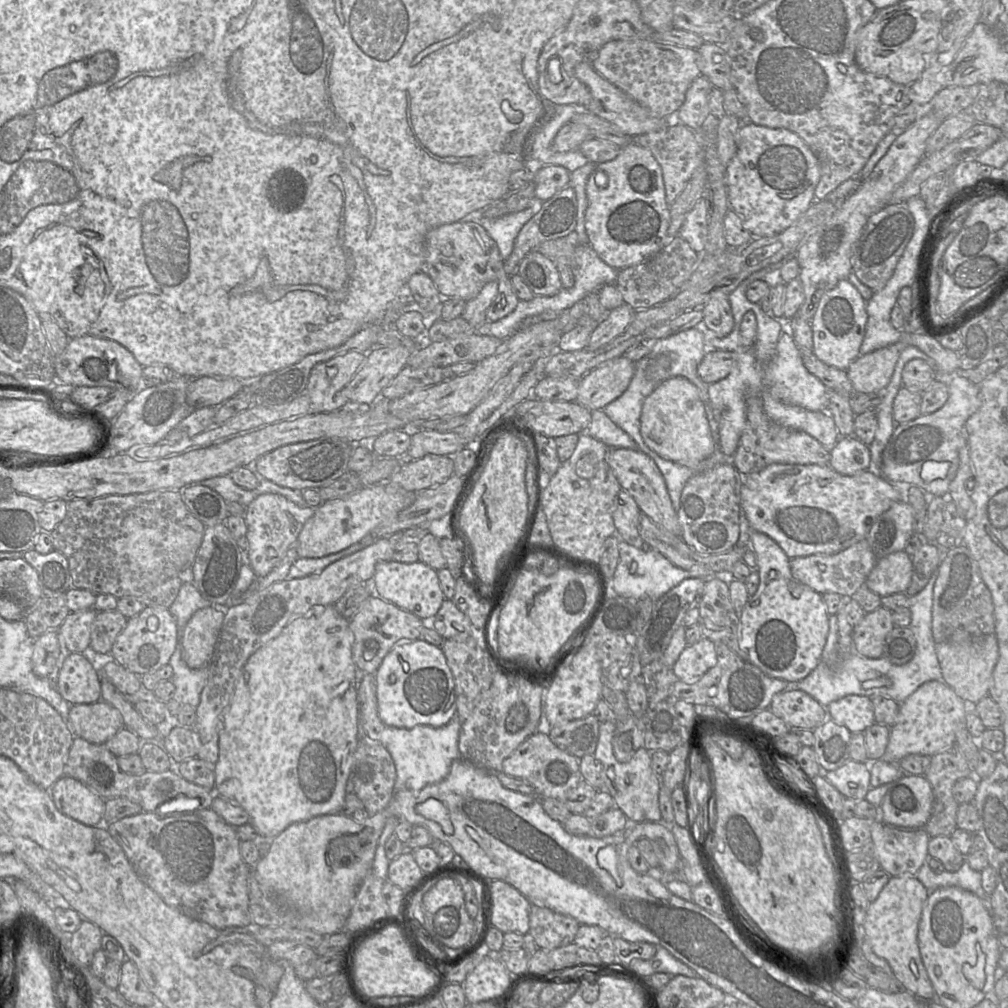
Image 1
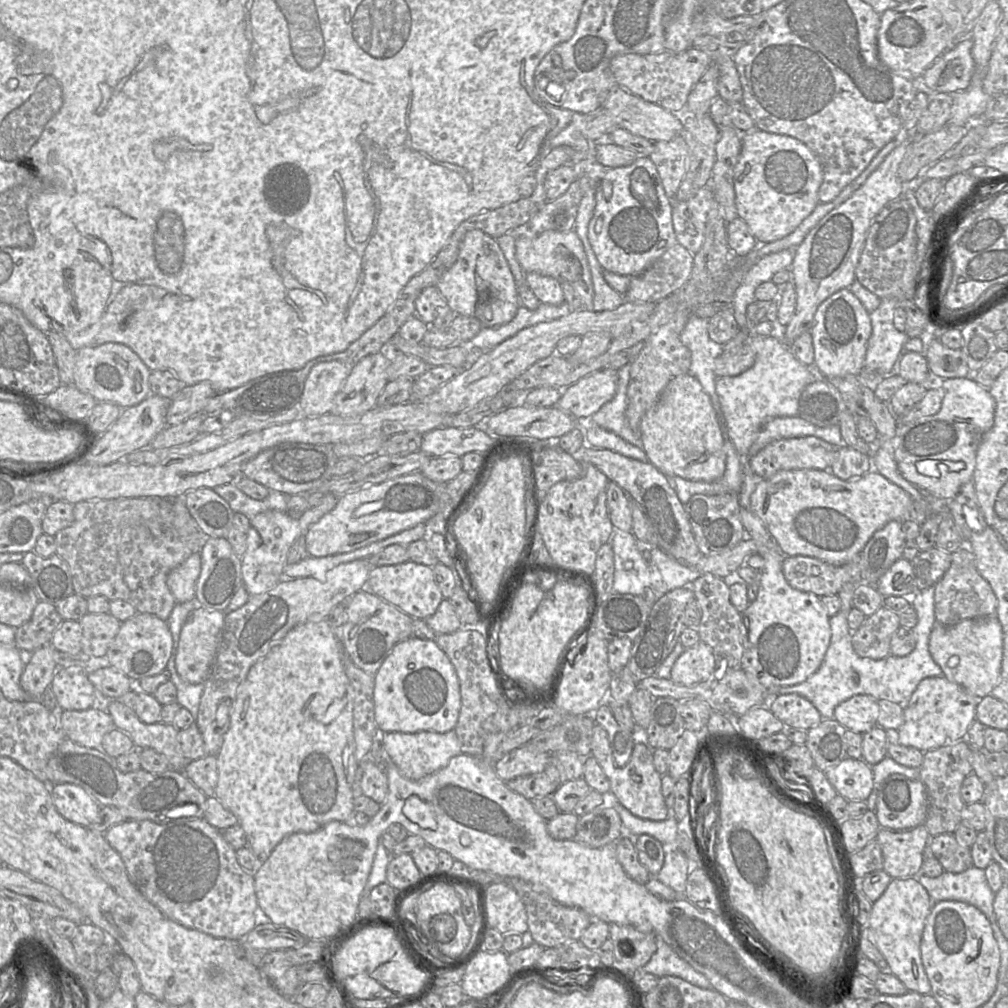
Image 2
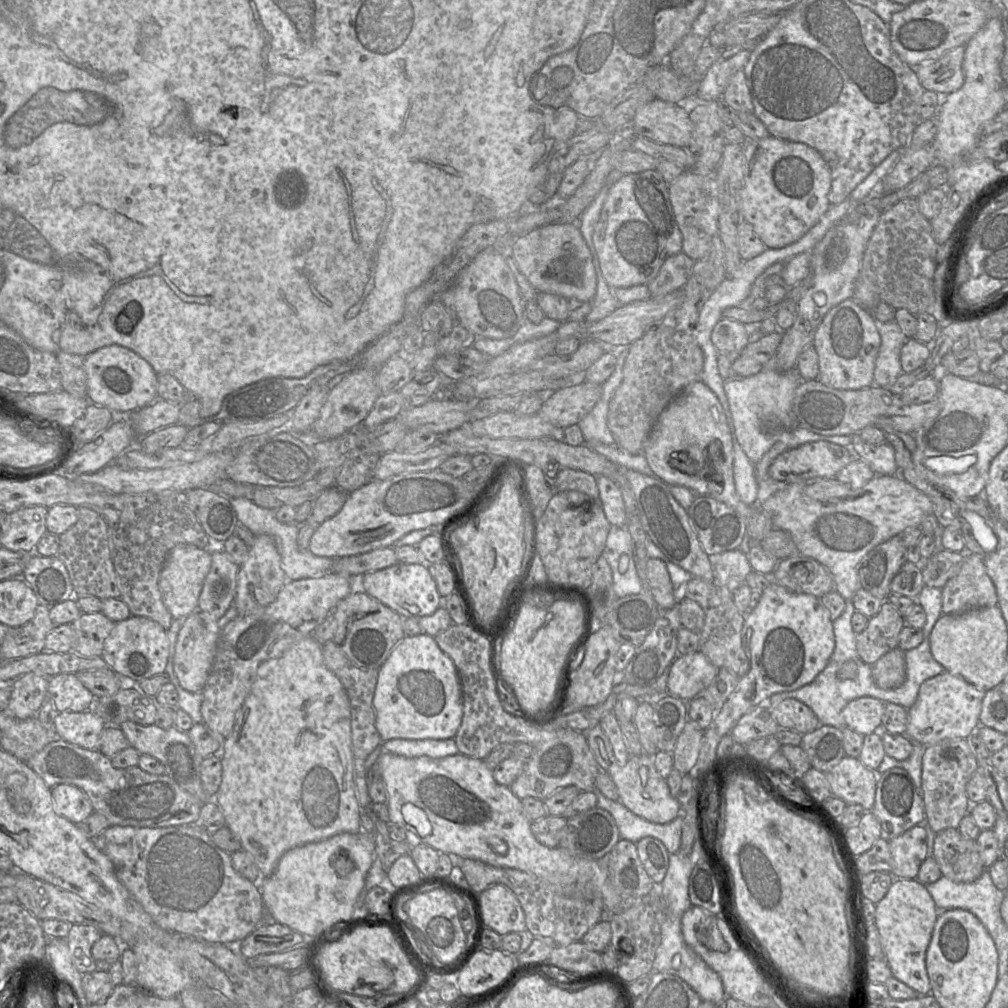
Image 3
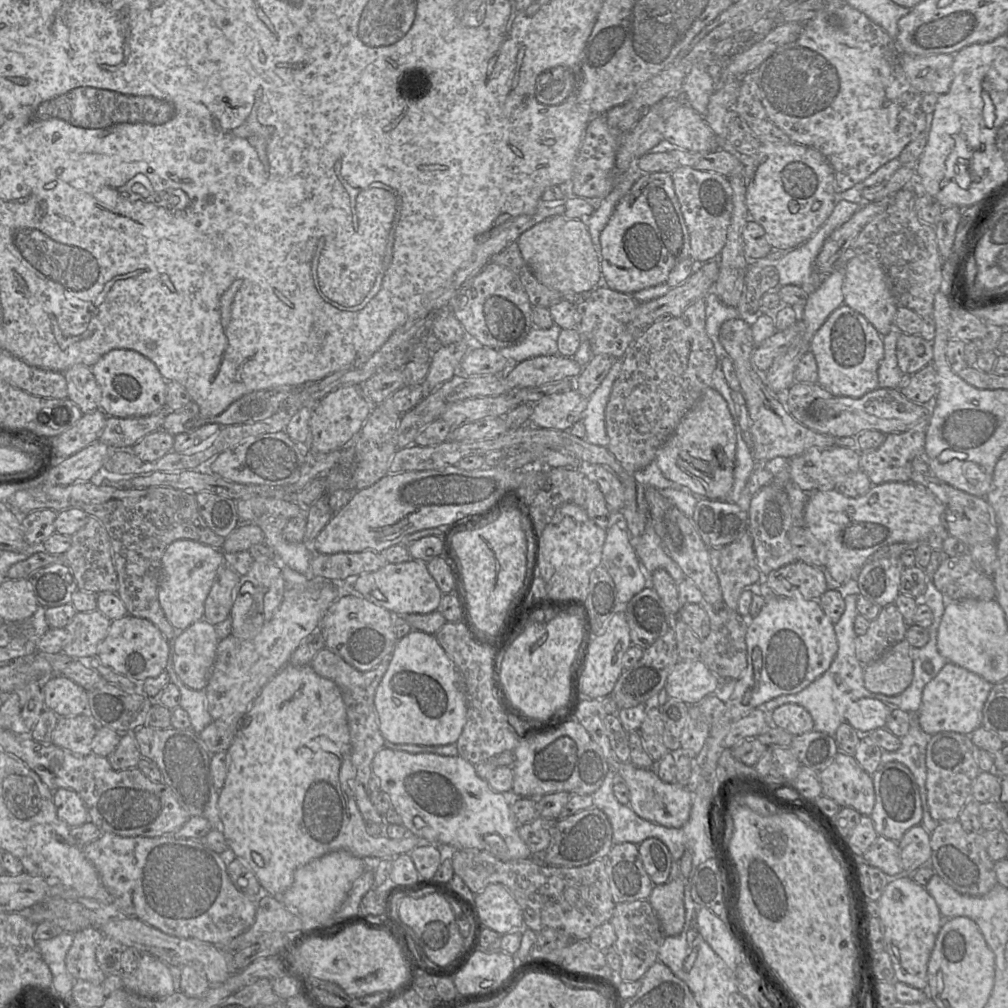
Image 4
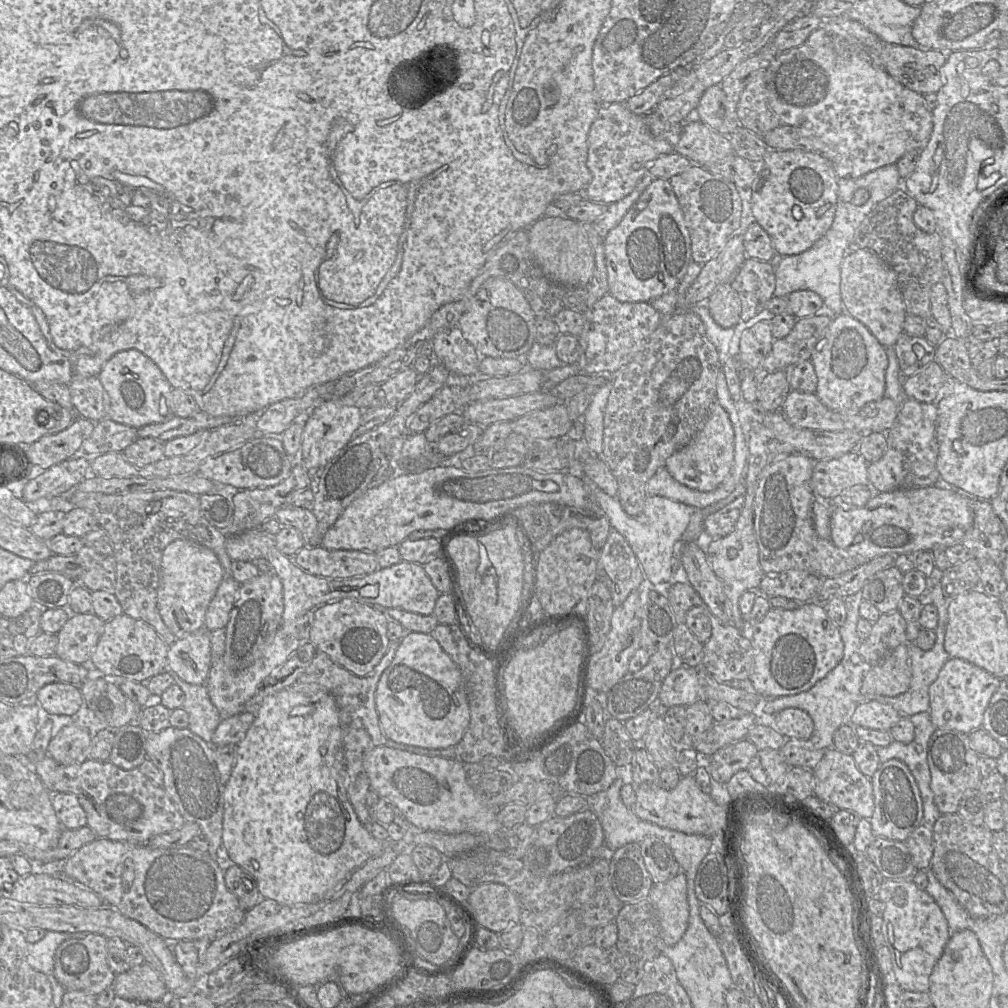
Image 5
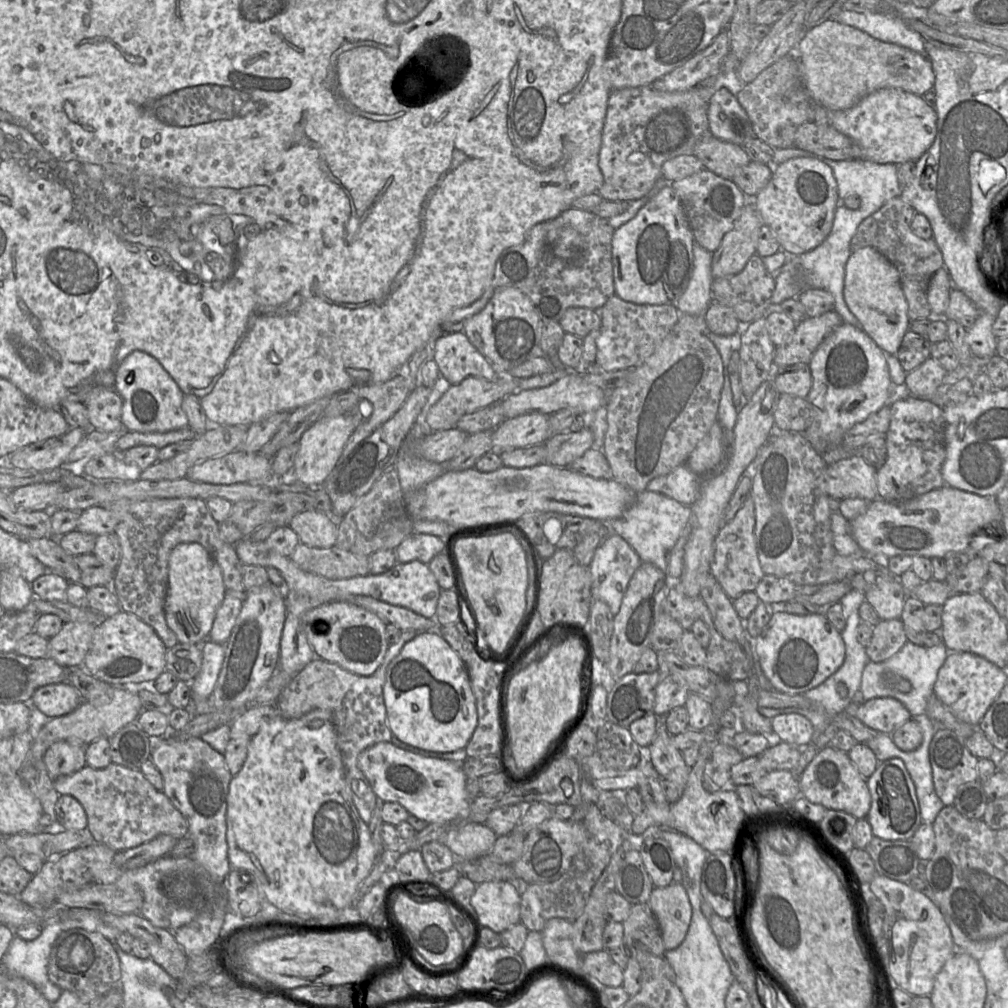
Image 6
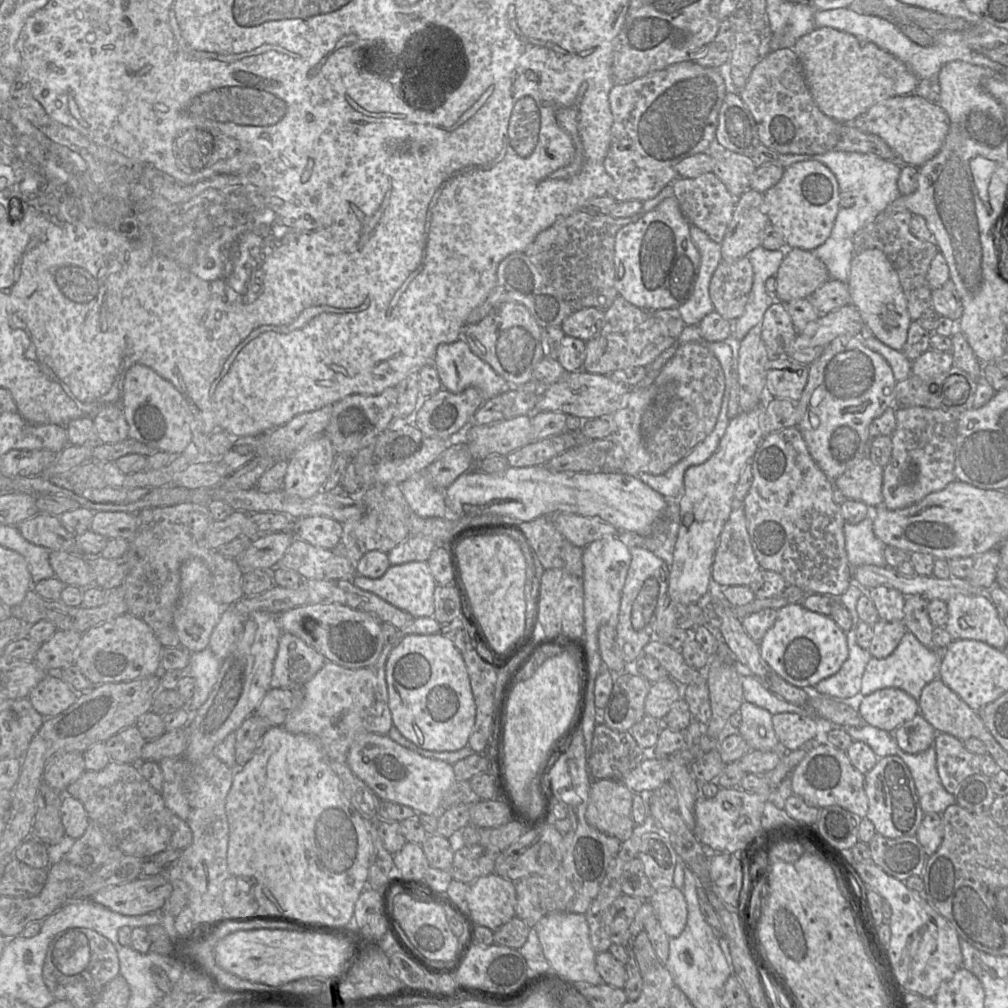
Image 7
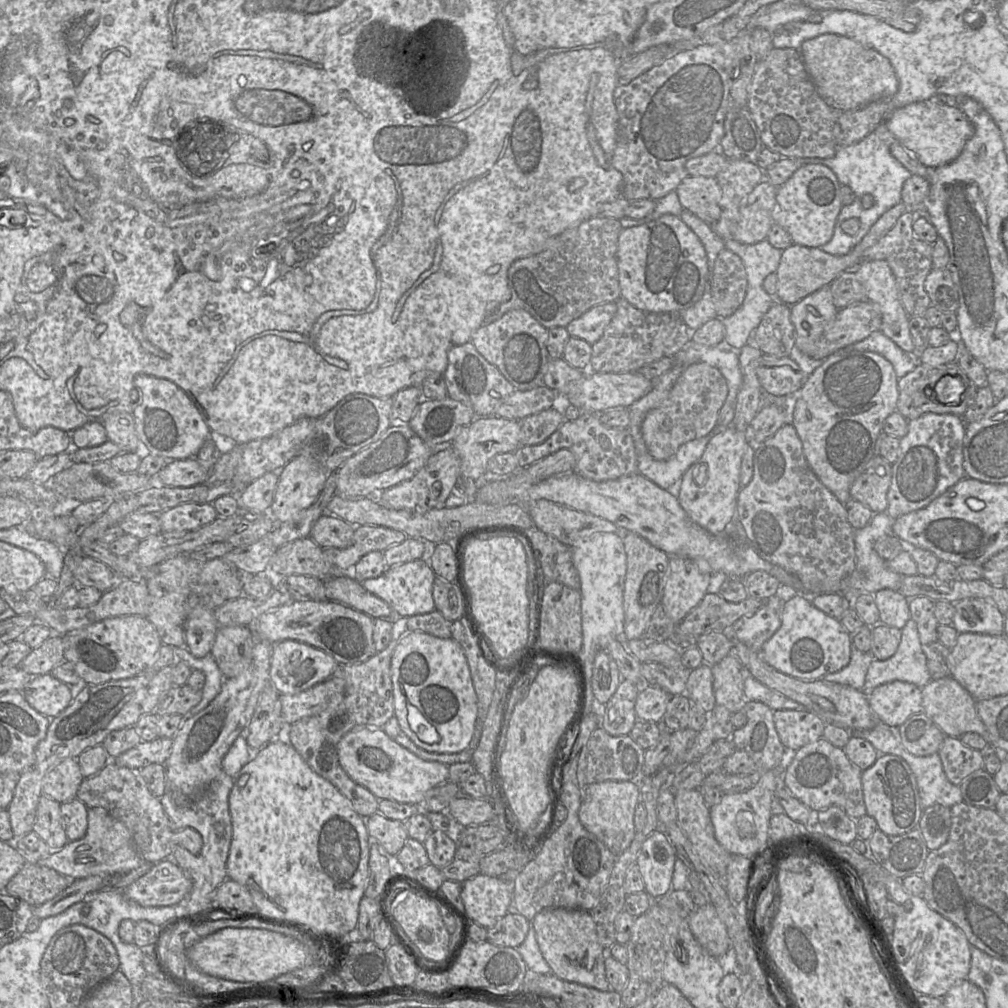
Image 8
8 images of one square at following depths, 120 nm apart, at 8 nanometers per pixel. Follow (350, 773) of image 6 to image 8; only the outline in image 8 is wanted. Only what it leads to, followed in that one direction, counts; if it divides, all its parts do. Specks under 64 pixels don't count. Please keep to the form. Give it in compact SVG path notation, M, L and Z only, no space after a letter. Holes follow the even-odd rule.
M436 609L430 613L418 614L413 616L395 616L392 619L392 639L388 646L382 651L376 652L372 657L359 664L338 664L333 676L341 678L346 683L346 691L343 700L339 704L330 704L321 713L302 718L289 726L289 743L299 752L305 762L318 775L332 783L352 804L354 810L363 818L368 818L378 812L378 798L364 786L353 781L345 772L339 762L338 743L353 729L383 728L388 720L394 716L394 696L393 684L391 679L391 659L393 652L401 638L414 631L423 631L439 638L450 638L453 622L444 618Z

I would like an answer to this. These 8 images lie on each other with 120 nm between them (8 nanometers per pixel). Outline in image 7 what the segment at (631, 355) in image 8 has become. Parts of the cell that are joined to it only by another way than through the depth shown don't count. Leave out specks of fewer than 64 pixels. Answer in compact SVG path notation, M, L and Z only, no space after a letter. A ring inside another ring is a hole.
M620 295L604 314L599 335L585 342L586 357L582 368L600 375L610 375L632 366L646 367L674 344L686 326L677 308L646 310L632 305Z

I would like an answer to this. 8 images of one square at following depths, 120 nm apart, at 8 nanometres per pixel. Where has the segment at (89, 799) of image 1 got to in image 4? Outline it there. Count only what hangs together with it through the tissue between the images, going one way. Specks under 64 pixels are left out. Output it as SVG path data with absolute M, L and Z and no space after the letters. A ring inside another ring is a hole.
M59 788L53 791L53 801L58 817L70 827L90 822L88 810L82 798L75 791Z

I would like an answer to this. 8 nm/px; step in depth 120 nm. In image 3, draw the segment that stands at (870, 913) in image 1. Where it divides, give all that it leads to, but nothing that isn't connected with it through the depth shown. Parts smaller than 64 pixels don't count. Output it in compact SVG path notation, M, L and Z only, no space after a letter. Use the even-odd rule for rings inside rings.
M917 879L894 880L885 896L876 903L875 924L892 976L920 995L931 993L926 970L926 951L937 920L935 902Z

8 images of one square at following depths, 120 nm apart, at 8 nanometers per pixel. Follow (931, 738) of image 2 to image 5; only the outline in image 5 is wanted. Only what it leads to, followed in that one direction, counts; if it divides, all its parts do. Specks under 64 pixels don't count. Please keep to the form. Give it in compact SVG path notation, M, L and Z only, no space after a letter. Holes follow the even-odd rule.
M950 657L929 687L930 717L936 728L970 734L981 728L985 710L1001 679L960 658Z

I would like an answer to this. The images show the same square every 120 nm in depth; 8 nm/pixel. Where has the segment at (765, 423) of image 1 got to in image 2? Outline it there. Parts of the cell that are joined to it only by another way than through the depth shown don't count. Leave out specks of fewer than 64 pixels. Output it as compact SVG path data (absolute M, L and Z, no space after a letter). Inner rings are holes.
M815 436L774 440L749 459L753 473L767 479L781 470L830 470L839 446Z

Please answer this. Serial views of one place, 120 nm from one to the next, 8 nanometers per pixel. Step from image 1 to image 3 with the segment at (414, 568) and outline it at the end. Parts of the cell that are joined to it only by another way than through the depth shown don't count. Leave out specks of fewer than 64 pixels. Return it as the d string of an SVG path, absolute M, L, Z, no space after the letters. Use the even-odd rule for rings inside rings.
M397 562L389 567L363 574L365 592L388 606L403 618L420 618L433 614L442 605L435 580L428 564Z

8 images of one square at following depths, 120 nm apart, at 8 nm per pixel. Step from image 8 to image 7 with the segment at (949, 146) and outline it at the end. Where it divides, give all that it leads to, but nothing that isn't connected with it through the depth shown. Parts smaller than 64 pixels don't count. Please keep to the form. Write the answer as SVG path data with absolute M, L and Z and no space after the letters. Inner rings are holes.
M913 93L890 97L873 105L866 113L856 119L854 124L863 132L881 137L898 155L904 164L921 167L940 150L949 130L949 117L938 103L931 103L924 97Z

